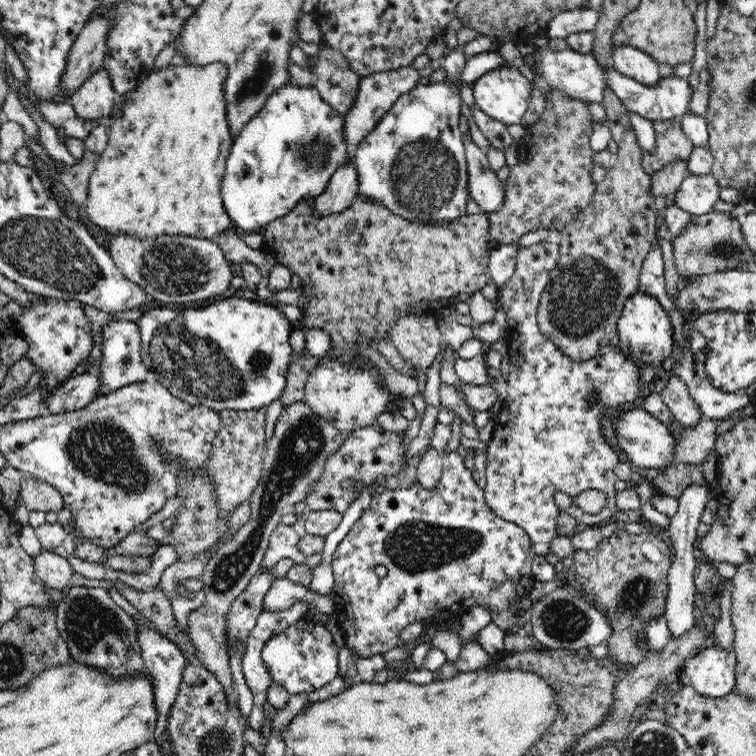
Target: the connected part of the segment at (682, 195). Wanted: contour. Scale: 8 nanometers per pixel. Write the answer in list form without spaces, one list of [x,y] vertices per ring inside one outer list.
[[[687,175],[680,189],[675,194],[674,206],[678,206],[691,216],[702,216],[711,213],[720,189],[714,175]]]

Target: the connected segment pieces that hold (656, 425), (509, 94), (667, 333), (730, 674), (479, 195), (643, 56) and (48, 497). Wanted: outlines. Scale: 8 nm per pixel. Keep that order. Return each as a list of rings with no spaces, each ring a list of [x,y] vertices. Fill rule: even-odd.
[[[642,408],[628,409],[616,418],[616,439],[618,446],[630,457],[634,466],[641,469],[653,468],[666,470],[676,464],[676,438],[672,435],[670,427],[658,420],[653,414]]]
[[[500,67],[473,82],[474,105],[504,124],[520,124],[532,96],[532,82],[516,69]]]
[[[641,290],[634,292],[626,301],[617,323],[617,345],[624,354],[629,354],[629,358],[640,362],[644,369],[647,366],[661,367],[663,361],[677,350],[669,314],[664,312],[662,304],[654,294],[646,294]]]
[[[716,644],[704,646],[696,655],[689,657],[682,663],[680,675],[699,694],[706,697],[720,698],[735,690],[736,658],[733,651],[728,652]]]
[[[464,138],[464,143],[469,199],[478,204],[481,212],[497,212],[504,205],[503,182],[490,167],[486,154],[473,141]]]
[[[632,46],[616,47],[611,53],[610,63],[620,74],[642,85],[653,87],[662,80],[658,63],[650,55]]]
[[[25,474],[21,481],[21,502],[28,512],[50,512],[62,510],[63,496],[55,486]]]

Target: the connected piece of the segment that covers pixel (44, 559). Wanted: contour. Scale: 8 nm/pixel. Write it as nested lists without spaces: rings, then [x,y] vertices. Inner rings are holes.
[[[43,550],[33,558],[36,574],[45,582],[45,586],[61,591],[71,588],[70,579],[74,574],[69,560],[50,551]]]

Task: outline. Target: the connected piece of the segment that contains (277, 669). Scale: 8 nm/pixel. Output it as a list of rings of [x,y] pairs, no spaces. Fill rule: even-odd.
[[[302,616],[296,620],[296,624],[270,638],[263,646],[261,656],[274,683],[292,696],[301,692],[319,691],[322,686],[337,678],[340,675],[339,651],[340,647],[328,629],[316,624],[308,616]]]

